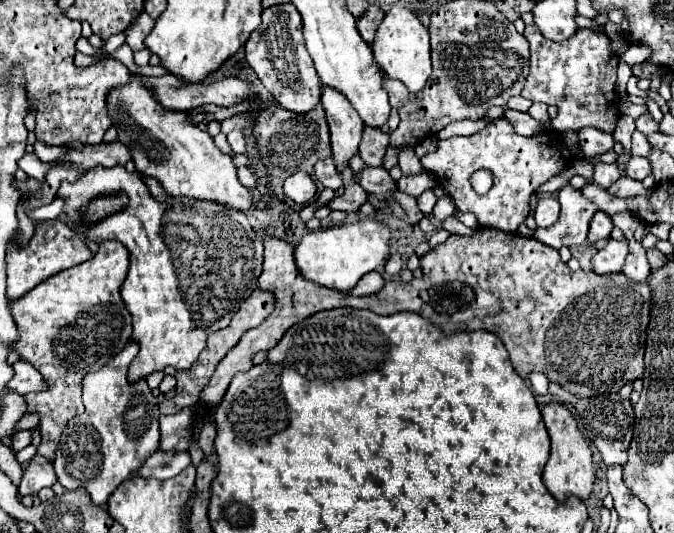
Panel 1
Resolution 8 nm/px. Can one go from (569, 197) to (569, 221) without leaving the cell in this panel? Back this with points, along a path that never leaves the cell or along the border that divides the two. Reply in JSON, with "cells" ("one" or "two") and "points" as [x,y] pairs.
{"cells":"one","points":[[571,209]]}

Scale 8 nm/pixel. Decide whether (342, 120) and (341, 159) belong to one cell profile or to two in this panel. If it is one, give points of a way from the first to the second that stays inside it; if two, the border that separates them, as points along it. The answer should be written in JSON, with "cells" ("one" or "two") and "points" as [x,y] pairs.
{"cells":"one","points":[[345,139]]}

